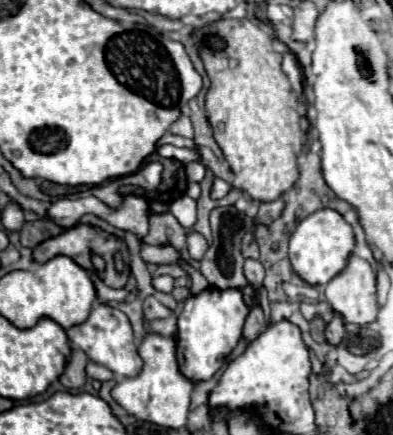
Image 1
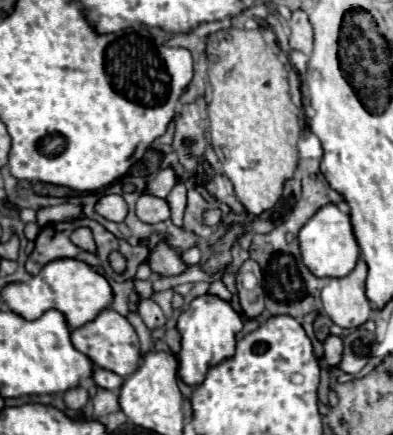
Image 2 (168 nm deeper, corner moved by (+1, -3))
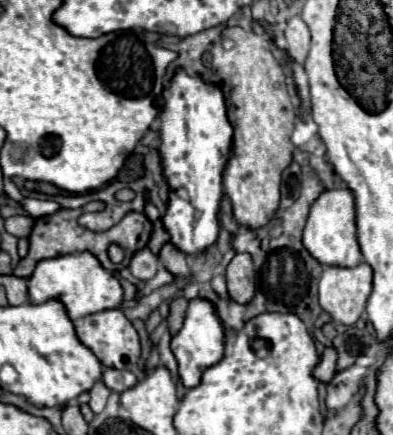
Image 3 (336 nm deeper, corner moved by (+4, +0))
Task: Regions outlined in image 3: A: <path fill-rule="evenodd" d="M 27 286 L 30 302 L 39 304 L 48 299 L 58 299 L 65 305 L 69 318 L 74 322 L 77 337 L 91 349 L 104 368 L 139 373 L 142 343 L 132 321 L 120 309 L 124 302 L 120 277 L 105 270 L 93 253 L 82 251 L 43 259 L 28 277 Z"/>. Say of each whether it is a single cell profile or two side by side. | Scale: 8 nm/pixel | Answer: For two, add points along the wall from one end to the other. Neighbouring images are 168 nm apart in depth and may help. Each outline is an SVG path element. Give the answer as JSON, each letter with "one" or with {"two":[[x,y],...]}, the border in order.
{"A":{"two":[[119,308],[108,308],[92,312],[80,316],[74,322]]}}

